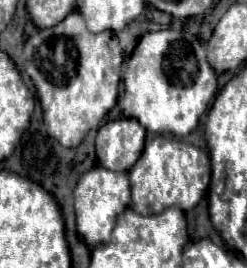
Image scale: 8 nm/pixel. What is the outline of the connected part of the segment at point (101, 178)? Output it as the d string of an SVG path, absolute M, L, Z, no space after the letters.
M95 166L79 178L79 182L73 190L73 196L75 196L77 232L81 234L85 244L95 248L97 244L111 242L111 232L115 226L115 220L127 208L127 204L131 200L127 172L113 172L103 166Z

